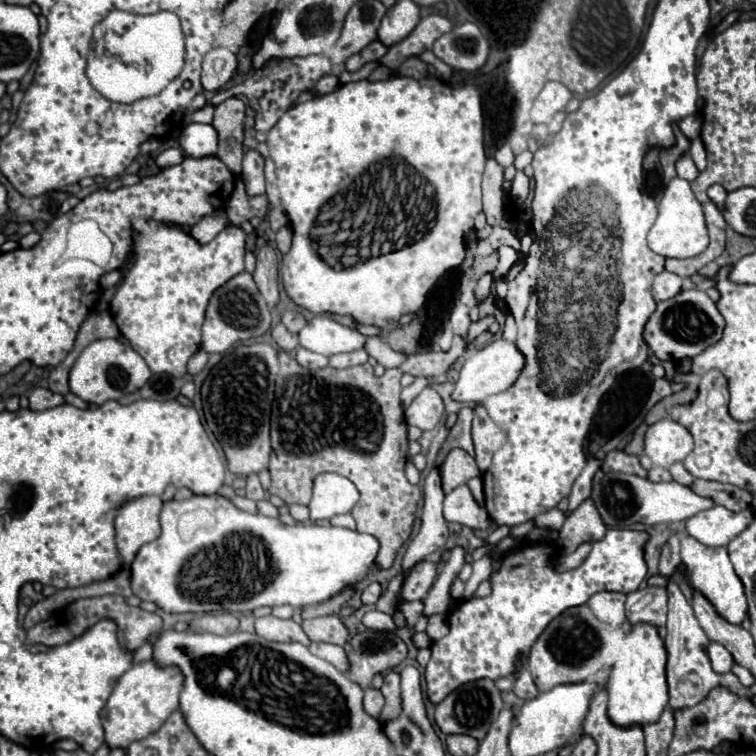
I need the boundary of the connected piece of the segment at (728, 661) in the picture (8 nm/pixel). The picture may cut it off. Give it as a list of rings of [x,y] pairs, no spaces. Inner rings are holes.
[[[708,643],[706,645],[706,653],[708,653],[708,659],[712,663],[712,669],[714,673],[728,673],[734,665],[732,661],[732,655],[726,651],[726,647],[722,647],[720,643]]]

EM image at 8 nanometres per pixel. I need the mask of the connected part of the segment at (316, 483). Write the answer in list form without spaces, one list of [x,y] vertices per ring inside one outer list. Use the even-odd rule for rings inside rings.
[[[326,471],[313,481],[312,499],[308,502],[310,519],[302,525],[332,525],[330,517],[338,513],[350,513],[358,503],[358,489],[346,477]]]

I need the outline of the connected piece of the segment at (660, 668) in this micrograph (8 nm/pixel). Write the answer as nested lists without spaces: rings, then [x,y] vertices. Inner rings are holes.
[[[632,625],[624,637],[618,661],[610,671],[606,683],[608,689],[608,715],[616,725],[646,725],[660,719],[660,713],[668,705],[666,687],[666,647],[654,625]]]

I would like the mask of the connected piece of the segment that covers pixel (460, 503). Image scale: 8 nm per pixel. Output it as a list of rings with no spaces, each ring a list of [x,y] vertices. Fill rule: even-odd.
[[[468,485],[456,487],[444,499],[444,519],[466,525],[474,531],[488,529],[492,525],[488,511],[484,505],[478,505]]]

